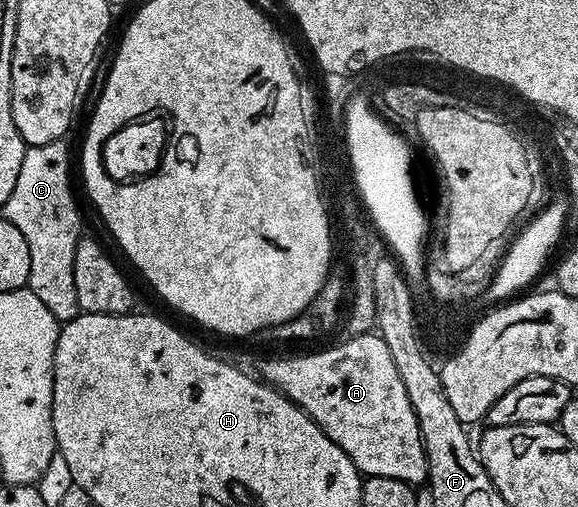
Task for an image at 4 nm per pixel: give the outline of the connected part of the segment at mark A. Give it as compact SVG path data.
M377 332L354 334L344 340L346 342L338 346L329 346L314 354L297 354L294 358L266 357L269 359L261 366L260 377L286 394L334 444L343 448L362 475L370 478L391 476L391 480L403 480L414 488L420 487L420 482L422 485L429 476L425 449L415 412L398 369L391 360L390 349Z

